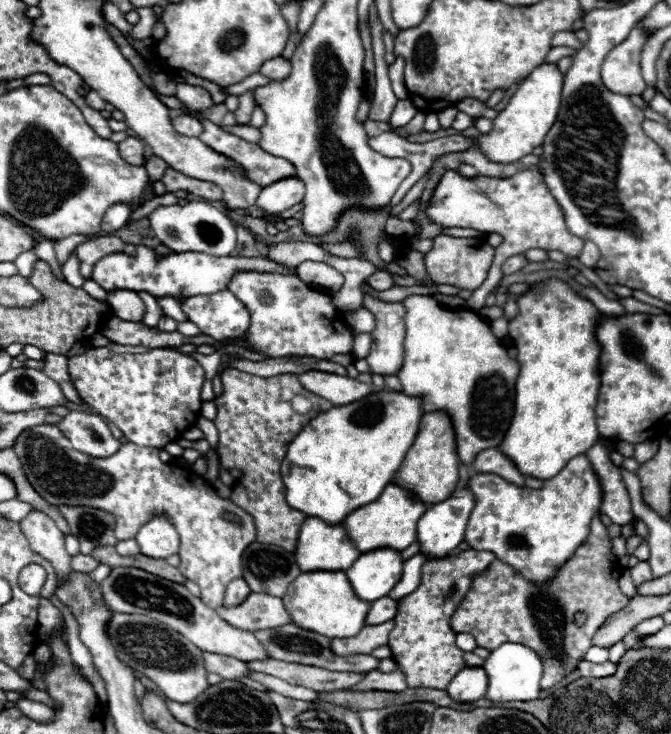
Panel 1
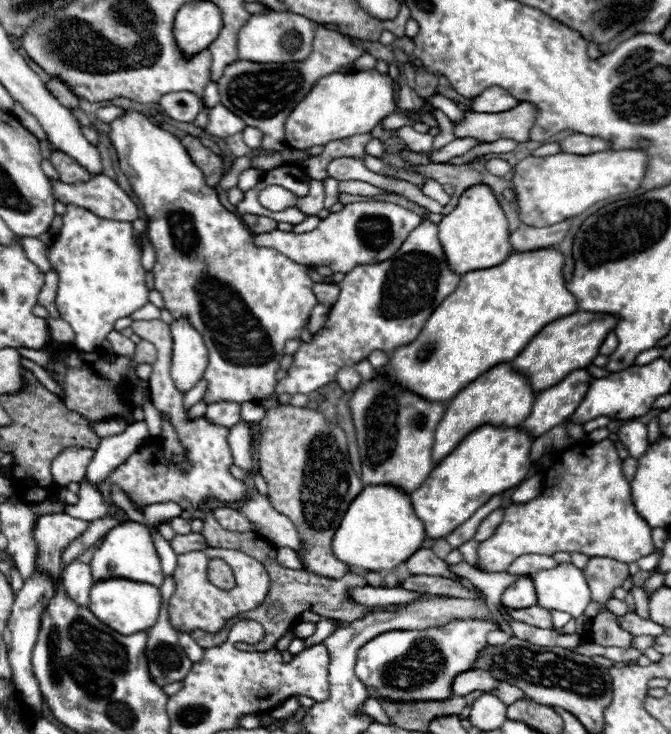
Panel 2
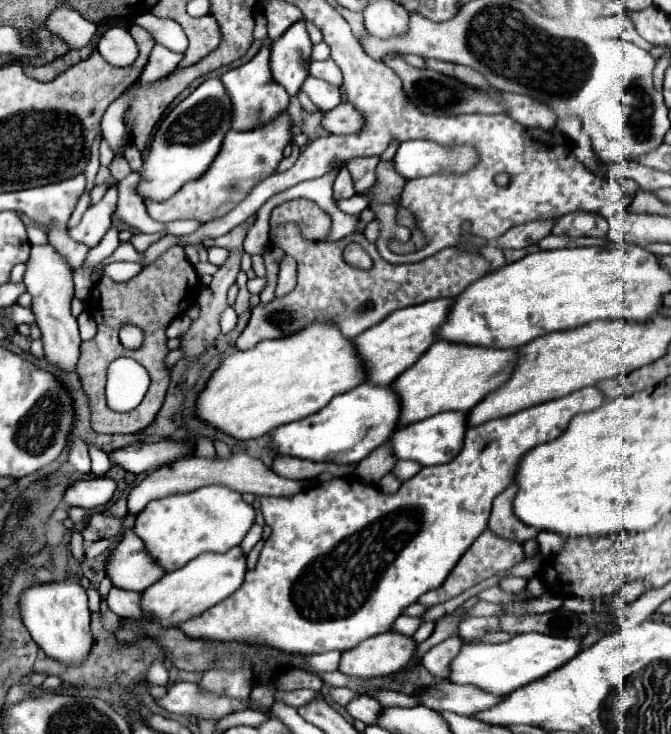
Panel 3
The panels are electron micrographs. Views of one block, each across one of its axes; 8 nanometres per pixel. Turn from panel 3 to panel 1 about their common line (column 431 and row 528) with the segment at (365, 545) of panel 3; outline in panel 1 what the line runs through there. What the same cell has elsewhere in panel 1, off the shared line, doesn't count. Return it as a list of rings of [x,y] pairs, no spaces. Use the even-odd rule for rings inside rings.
[[[582,454],[572,458],[564,470],[544,480],[542,488],[516,486],[496,474],[474,474],[470,478],[474,510],[466,526],[464,540],[474,550],[486,550],[512,566],[534,584],[548,584],[560,566],[586,542],[590,522],[600,514],[602,486],[590,460]]]

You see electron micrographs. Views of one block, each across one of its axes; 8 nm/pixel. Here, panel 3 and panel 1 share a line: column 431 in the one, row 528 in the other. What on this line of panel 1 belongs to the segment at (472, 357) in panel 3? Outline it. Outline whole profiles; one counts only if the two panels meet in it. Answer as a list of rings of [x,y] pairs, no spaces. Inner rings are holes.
[[[388,484],[384,488],[384,494],[380,494],[378,500],[350,512],[344,518],[344,524],[346,524],[346,530],[352,538],[352,542],[356,544],[356,548],[360,552],[368,552],[368,550],[382,548],[382,546],[392,546],[392,548],[404,550],[416,540],[416,524],[418,524],[420,516],[426,512],[426,508],[428,506],[420,498],[416,498],[412,492],[408,494],[406,488]]]

